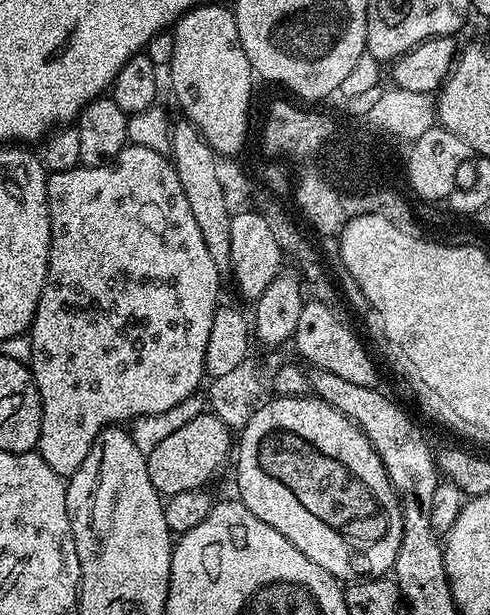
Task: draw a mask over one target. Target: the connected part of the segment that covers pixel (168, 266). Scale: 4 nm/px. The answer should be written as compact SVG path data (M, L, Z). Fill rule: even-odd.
M129 144L108 164L100 164L94 168L78 166L62 172L49 172L45 185L51 222L49 269L29 336L33 351L33 381L36 382L41 395L41 429L35 451L43 458L43 462L47 462L47 466L51 466L51 470L55 470L55 474L68 478L75 474L75 470L79 470L79 466L83 466L83 458L87 458L95 438L104 428L110 427L109 416L129 416L130 421L135 421L140 416L163 414L163 410L179 406L179 402L183 402L198 391L201 379L205 380L207 376L207 338L211 334L215 310L219 307L217 291L221 288L223 278L215 270L215 262L211 262L211 254L203 242L202 232L199 231L199 222L195 222L191 206L187 206L187 194L183 194L183 186L179 186L179 174L166 153L147 150L147 146Z

